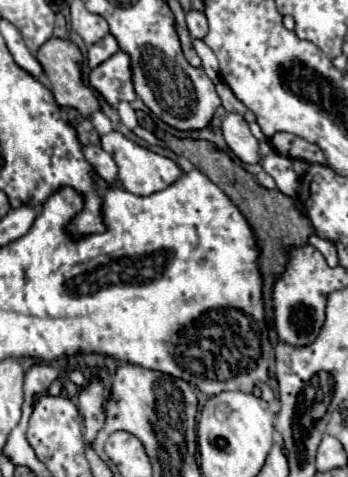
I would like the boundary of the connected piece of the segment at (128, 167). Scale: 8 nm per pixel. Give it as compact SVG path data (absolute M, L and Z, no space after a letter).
M110 132L106 136L100 138L102 140L102 148L112 154L114 162L118 164L118 178L122 182L122 186L132 192L132 194L140 194L140 196L148 196L154 194L158 190L164 190L166 186L170 186L174 180L178 180L178 176L182 174L180 168L176 166L174 160L164 158L160 154L154 154L142 146L138 146L136 142L128 140L126 136L122 136L120 132Z

